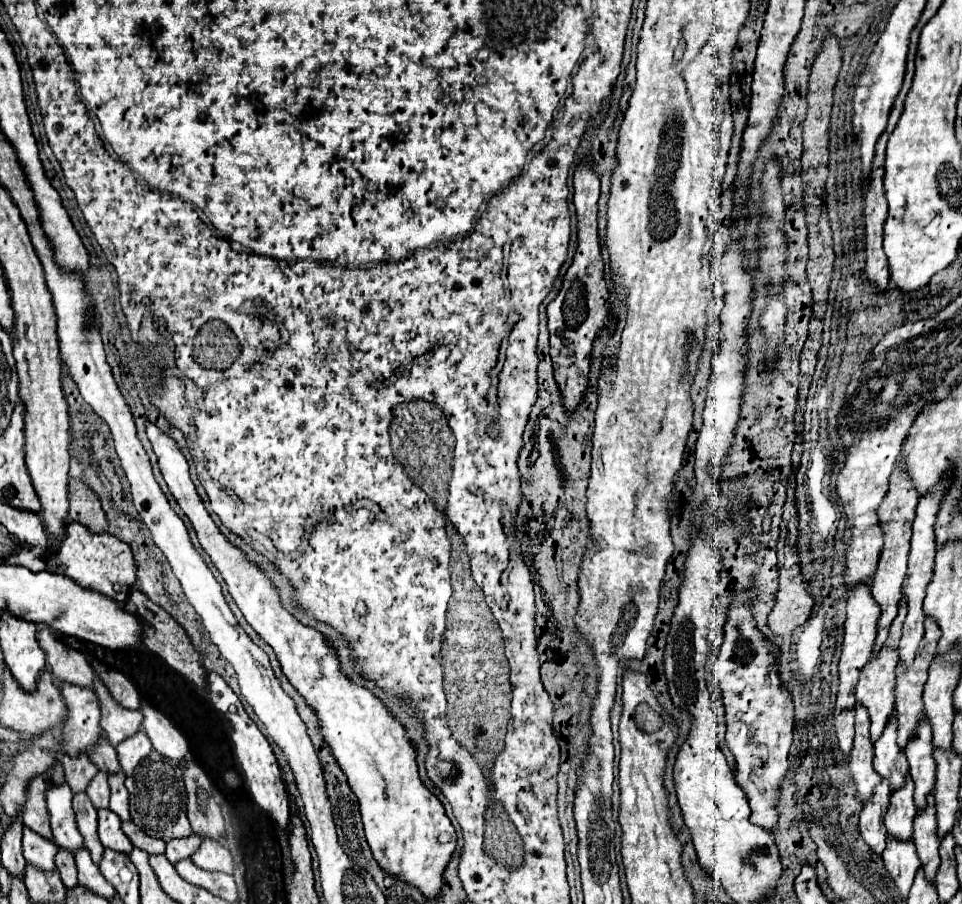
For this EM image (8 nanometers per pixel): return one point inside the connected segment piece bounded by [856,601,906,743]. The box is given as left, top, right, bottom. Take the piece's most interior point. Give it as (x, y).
(875, 691)

